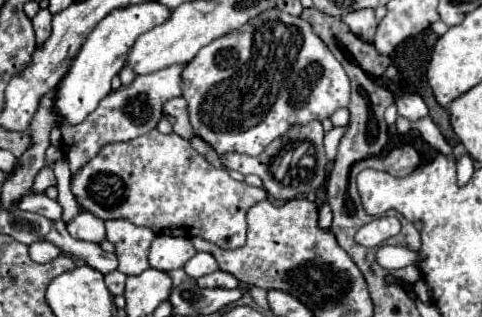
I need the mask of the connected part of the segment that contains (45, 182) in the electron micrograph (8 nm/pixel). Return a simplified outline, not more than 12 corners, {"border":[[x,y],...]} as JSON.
{"border":[[43,167],[31,185],[33,193],[45,193],[57,185],[51,167]]}

